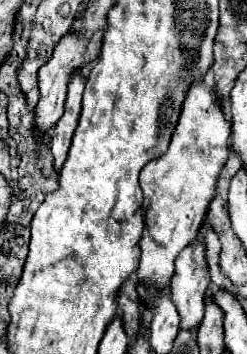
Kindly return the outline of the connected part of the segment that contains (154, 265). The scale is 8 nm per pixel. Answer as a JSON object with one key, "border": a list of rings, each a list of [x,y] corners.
{"border":[[[205,77],[195,79],[187,89],[177,127],[169,149],[159,159],[147,163],[141,171],[141,189],[145,195],[145,229],[141,239],[139,281],[149,279],[151,287],[167,287],[175,267],[173,259],[195,241],[205,219],[209,203],[215,197],[219,175],[231,153],[231,121],[223,111],[221,99]]]}

